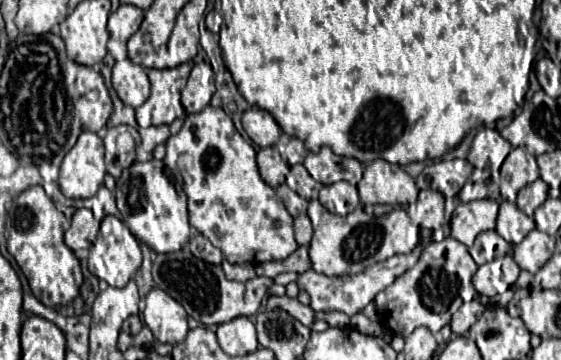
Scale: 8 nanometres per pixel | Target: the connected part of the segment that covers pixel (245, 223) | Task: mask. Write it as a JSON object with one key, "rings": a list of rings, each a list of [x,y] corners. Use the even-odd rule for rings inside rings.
{"rings":[[[212,105],[202,109],[200,113],[188,115],[180,133],[168,137],[166,141],[166,169],[172,177],[182,179],[182,189],[188,195],[188,213],[190,225],[198,229],[206,239],[216,245],[224,257],[232,263],[264,263],[264,261],[280,261],[296,251],[298,243],[294,239],[294,219],[286,211],[284,203],[278,199],[276,191],[266,185],[256,167],[256,150],[242,135],[236,131],[232,119]]]}

